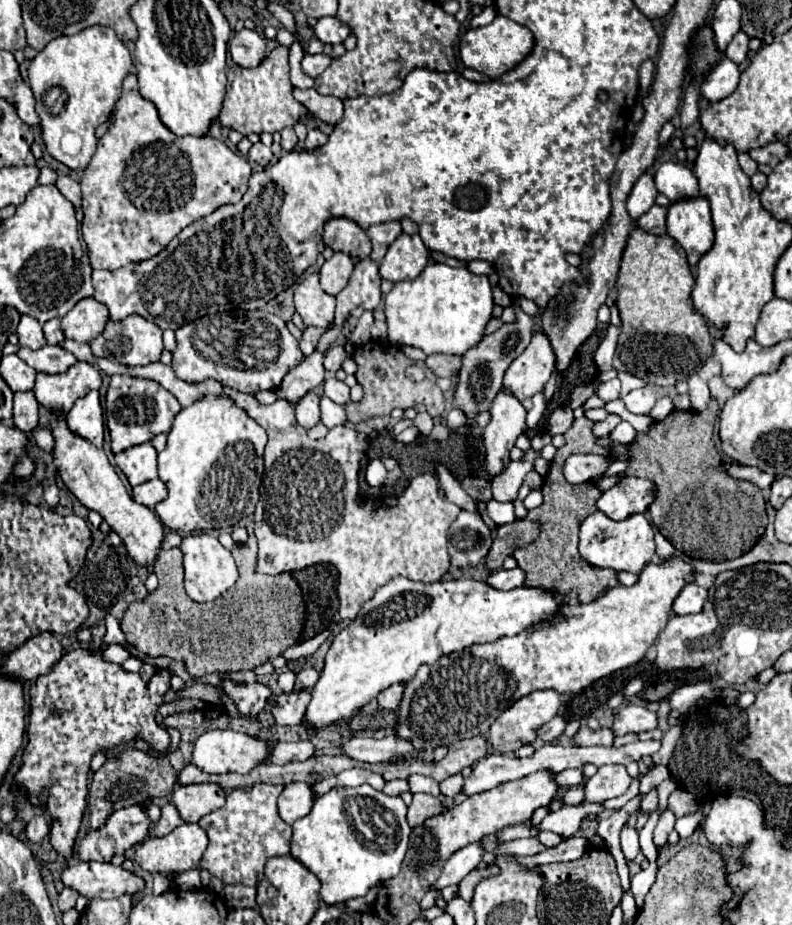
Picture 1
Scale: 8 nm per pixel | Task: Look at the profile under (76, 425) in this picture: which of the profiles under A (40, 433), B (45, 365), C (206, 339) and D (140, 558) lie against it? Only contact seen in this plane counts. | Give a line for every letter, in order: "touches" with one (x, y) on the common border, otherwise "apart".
A: apart
B: apart
C: apart
D: touches (80, 435)

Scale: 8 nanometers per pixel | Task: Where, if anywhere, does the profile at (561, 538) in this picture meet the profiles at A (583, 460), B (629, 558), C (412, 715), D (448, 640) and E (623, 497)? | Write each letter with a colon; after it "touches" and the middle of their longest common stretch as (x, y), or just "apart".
A: touches (577, 454)
B: touches (579, 552)
C: touches (599, 596)
D: touches (546, 589)
E: touches (596, 501)

